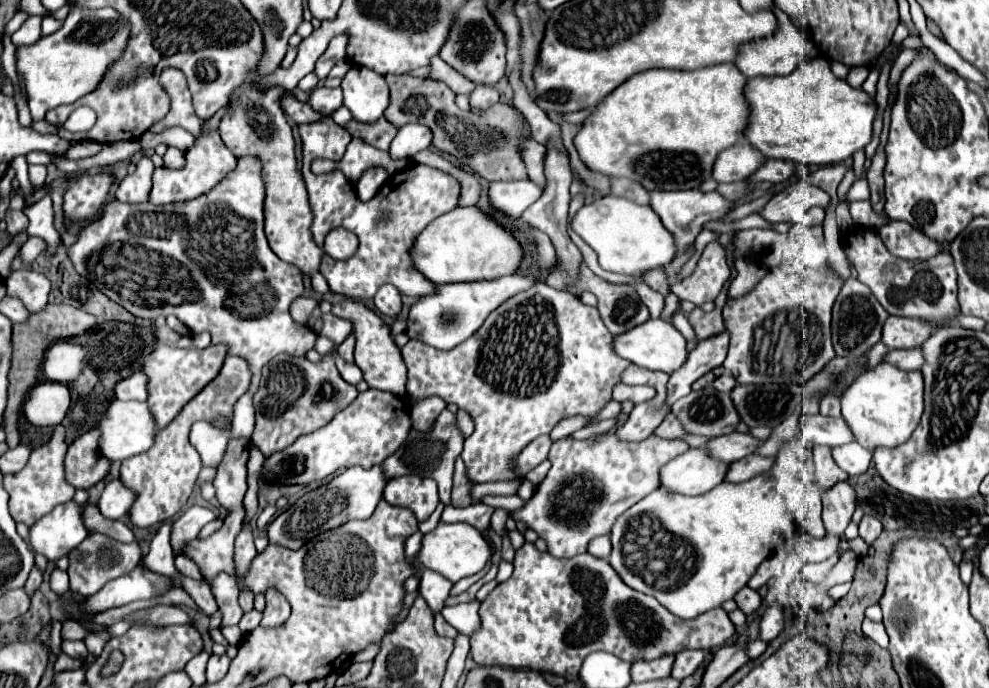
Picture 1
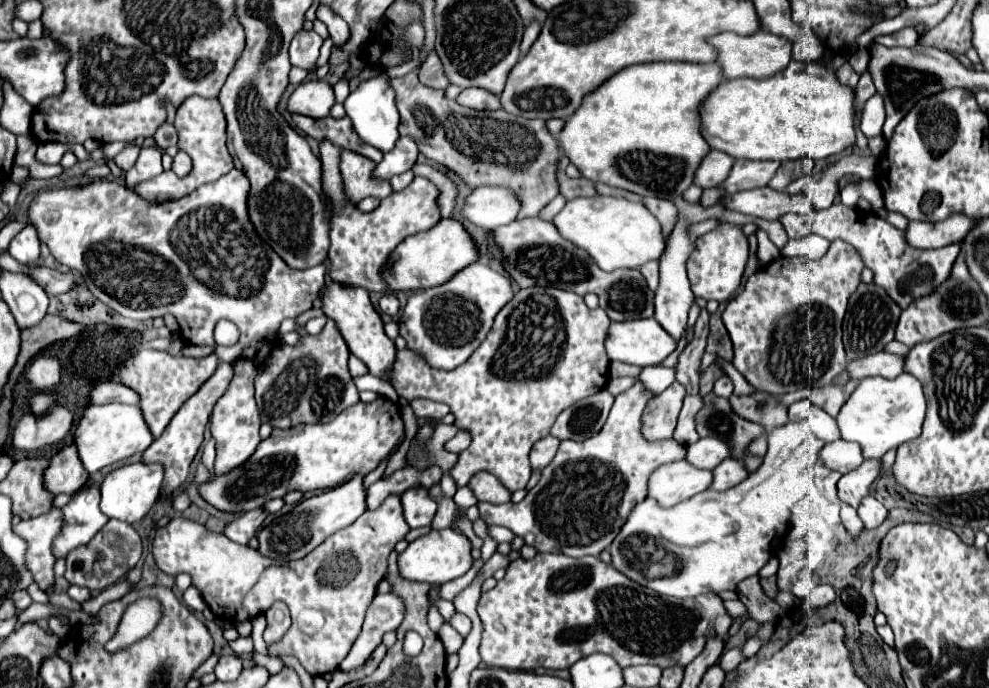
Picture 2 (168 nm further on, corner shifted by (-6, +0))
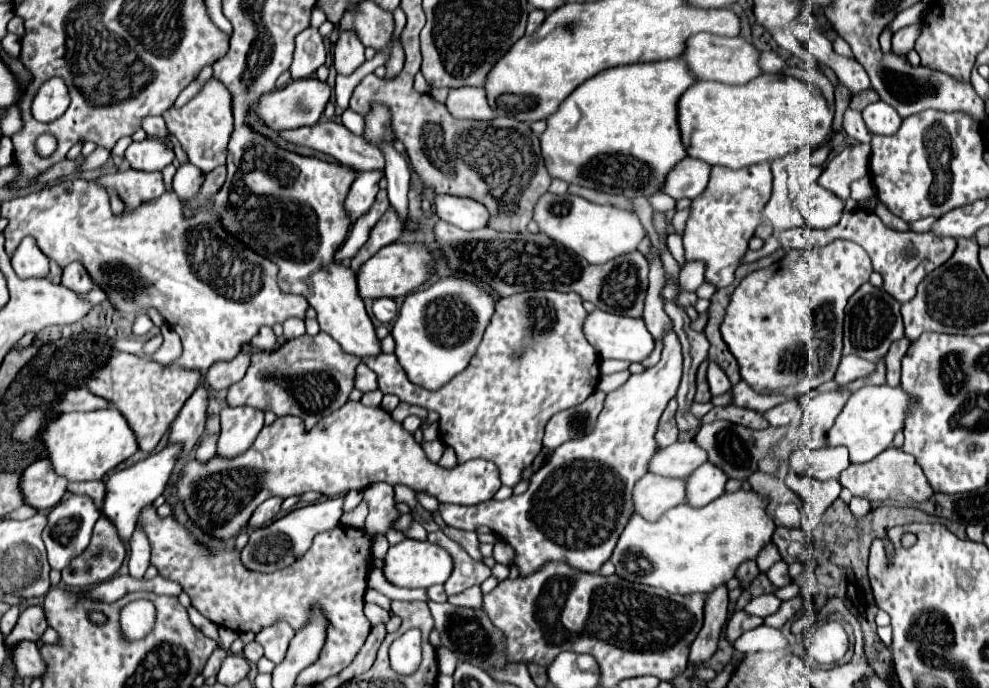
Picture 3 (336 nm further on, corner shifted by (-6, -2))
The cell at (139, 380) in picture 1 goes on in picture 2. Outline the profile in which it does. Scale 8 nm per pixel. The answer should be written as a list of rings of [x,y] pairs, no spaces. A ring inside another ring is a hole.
[[[109,381],[109,383],[99,383],[91,391],[91,403],[93,405],[105,405],[105,403],[133,403],[139,405],[141,397],[137,397],[137,391],[129,389],[127,385],[121,385],[119,381]]]

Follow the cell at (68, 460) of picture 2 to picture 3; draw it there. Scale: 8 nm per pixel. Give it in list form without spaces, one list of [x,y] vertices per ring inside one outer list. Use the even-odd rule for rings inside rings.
[[[37,459],[31,465],[27,465],[21,473],[21,495],[25,495],[25,505],[31,505],[35,509],[51,509],[59,503],[59,499],[65,495],[67,479],[53,473],[47,459]]]

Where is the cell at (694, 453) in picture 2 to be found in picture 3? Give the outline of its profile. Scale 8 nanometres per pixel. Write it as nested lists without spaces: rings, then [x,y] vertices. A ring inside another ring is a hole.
[[[677,441],[665,449],[657,449],[657,455],[649,461],[647,471],[663,477],[685,479],[705,461],[707,453],[695,441]]]

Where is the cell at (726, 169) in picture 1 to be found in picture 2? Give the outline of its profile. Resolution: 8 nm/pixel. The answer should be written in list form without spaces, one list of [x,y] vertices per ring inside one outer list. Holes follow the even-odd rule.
[[[711,151],[699,165],[697,173],[695,173],[695,185],[709,189],[715,185],[721,185],[725,181],[725,177],[729,177],[731,167],[733,167],[735,157],[729,157],[727,153],[721,151]]]

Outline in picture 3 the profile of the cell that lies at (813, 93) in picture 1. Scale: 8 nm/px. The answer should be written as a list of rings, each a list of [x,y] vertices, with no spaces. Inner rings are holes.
[[[763,73],[745,85],[697,81],[679,97],[677,117],[687,157],[729,169],[773,161],[805,145],[821,145],[833,121],[817,87],[773,73]]]

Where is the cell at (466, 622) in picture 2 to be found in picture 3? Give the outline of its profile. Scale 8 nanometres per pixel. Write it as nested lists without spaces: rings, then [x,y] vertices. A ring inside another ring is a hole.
[[[469,587],[457,595],[449,597],[449,603],[453,605],[467,605],[467,607],[479,607],[483,603],[483,593],[481,587]]]

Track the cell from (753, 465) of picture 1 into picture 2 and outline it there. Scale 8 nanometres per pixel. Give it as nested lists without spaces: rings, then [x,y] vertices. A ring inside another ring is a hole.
[[[733,457],[731,459],[725,459],[721,465],[717,465],[713,469],[713,473],[715,473],[715,479],[713,479],[711,489],[715,489],[715,491],[725,491],[725,489],[741,483],[749,475],[745,463],[743,461],[737,461]]]

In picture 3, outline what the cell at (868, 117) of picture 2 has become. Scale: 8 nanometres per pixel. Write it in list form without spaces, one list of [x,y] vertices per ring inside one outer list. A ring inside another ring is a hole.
[[[877,101],[865,107],[863,119],[869,131],[879,133],[879,135],[893,135],[901,127],[901,121],[903,121],[897,115],[897,111],[893,111],[893,107],[889,107],[885,101]]]

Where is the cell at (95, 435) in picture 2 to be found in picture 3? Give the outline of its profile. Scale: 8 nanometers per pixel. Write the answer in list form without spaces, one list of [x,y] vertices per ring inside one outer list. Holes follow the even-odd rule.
[[[113,407],[89,413],[63,413],[45,425],[41,441],[53,471],[57,471],[57,475],[65,477],[67,481],[103,479],[105,473],[115,469],[121,461],[137,451],[137,439],[133,431],[129,429],[123,415]]]

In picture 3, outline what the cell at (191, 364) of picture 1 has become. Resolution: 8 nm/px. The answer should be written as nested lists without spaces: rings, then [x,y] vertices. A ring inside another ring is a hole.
[[[113,353],[109,363],[105,363],[105,367],[101,367],[101,371],[97,371],[97,375],[87,381],[87,389],[101,399],[109,399],[109,405],[125,415],[125,421],[137,435],[139,451],[151,453],[179,415],[185,401],[197,389],[199,379],[201,377],[197,371],[181,369],[177,365],[163,367],[131,353]]]

